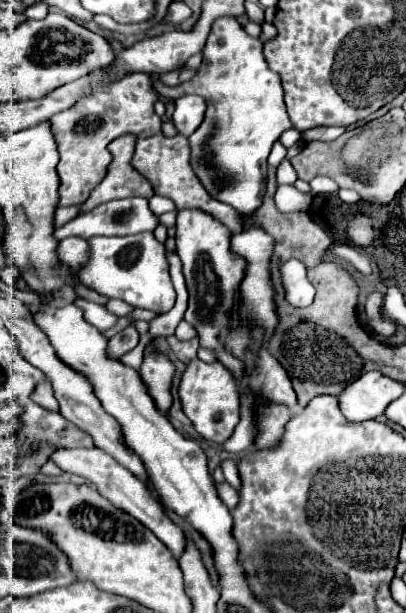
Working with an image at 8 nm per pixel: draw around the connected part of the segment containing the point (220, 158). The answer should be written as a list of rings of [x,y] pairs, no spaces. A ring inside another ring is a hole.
[[[220,17],[212,23],[212,31],[210,31],[210,37],[206,41],[202,55],[204,55],[202,63],[190,81],[178,85],[178,87],[172,87],[172,89],[168,89],[160,81],[156,81],[154,87],[162,95],[170,95],[174,99],[180,95],[196,93],[206,101],[204,121],[188,137],[190,149],[192,149],[192,159],[190,159],[192,169],[194,169],[196,177],[200,179],[200,183],[204,185],[204,189],[212,197],[216,197],[216,201],[232,205],[240,215],[248,215],[260,207],[264,191],[266,191],[264,189],[264,173],[260,167],[266,167],[266,159],[270,155],[272,143],[282,135],[282,131],[292,127],[288,113],[286,113],[286,105],[284,105],[280,77],[268,69],[268,63],[264,61],[264,53],[262,53],[262,43],[258,39],[250,37],[234,17]]]

